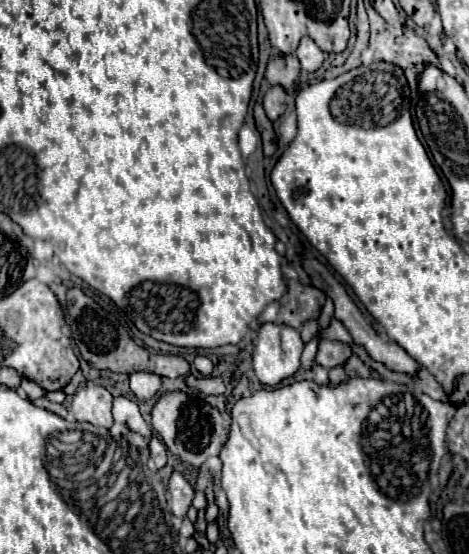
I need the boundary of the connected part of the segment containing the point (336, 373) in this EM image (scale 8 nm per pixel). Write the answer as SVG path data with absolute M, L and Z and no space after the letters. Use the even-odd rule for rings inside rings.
M344 364L330 368L330 374L328 374L328 384L330 384L330 386L338 386L338 384L342 384L342 382L346 382L346 380L350 380L350 376L346 374Z

